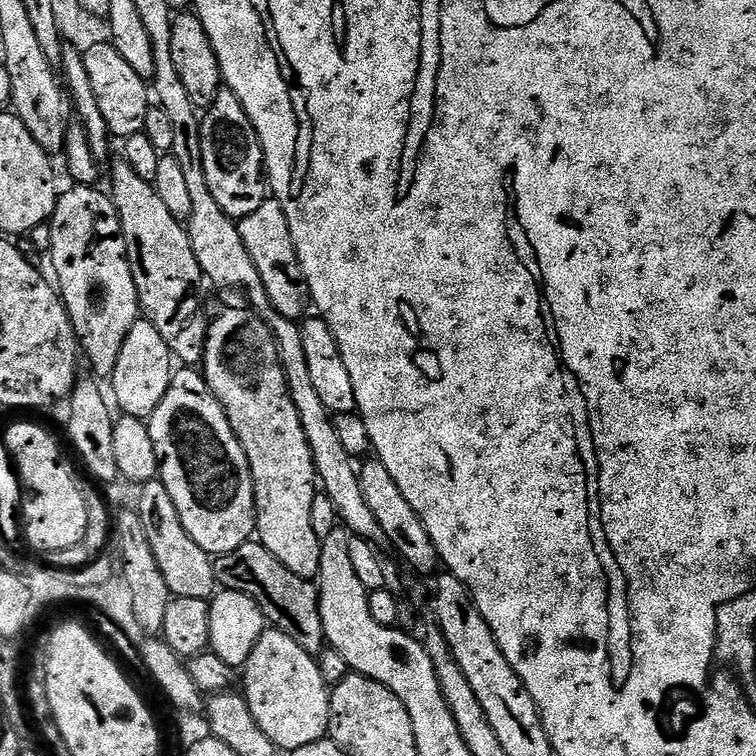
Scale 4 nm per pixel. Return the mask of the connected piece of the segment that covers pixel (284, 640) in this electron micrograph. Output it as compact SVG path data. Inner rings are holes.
M269 627L258 638L254 654L242 669L242 695L248 701L254 722L262 726L266 738L285 753L325 739L329 735L330 684L320 673L317 657L306 654L294 638Z

